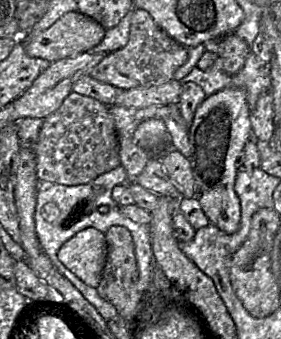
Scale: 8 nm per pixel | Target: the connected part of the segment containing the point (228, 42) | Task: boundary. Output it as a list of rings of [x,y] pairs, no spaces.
[[[235,32],[225,36],[208,40],[205,49],[223,58],[224,71],[228,74],[238,73],[244,66],[251,45],[239,37]]]

